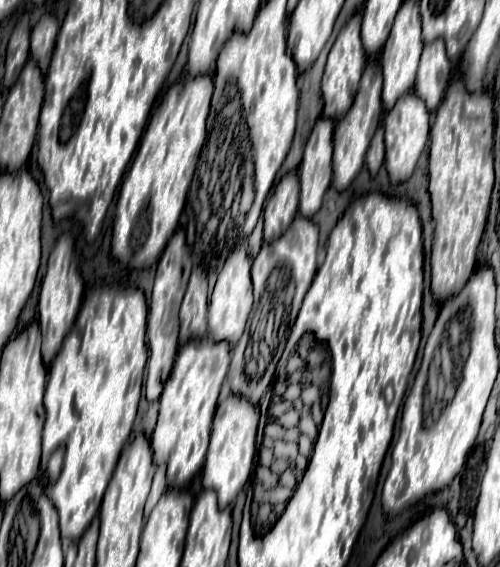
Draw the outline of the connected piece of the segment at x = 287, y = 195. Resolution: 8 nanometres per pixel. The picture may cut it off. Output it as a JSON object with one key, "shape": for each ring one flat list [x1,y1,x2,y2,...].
{"shape":[[296,171,286,173,274,187,266,207,264,207,264,239,272,241,282,235,282,231,292,223,298,209,300,179]]}

